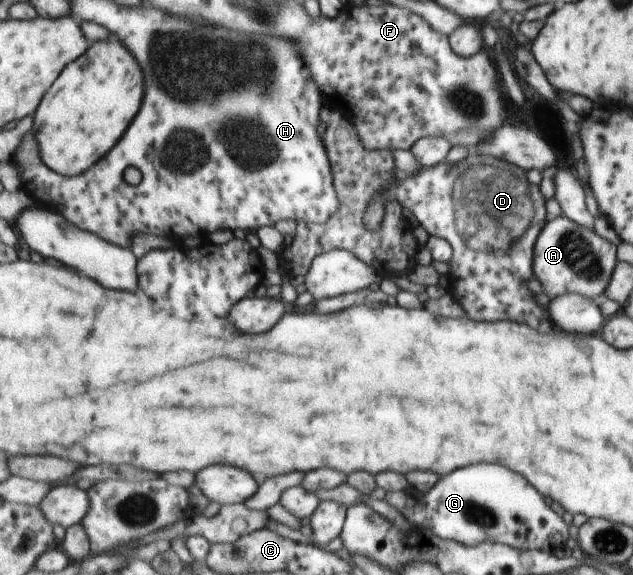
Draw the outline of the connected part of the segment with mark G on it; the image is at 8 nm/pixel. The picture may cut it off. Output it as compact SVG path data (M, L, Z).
M478 464L478 468L462 468L462 472L452 472L438 482L438 488L432 488L426 494L416 494L412 490L387 493L386 502L395 507L416 529L430 527L443 539L457 540L462 544L480 544L482 540L502 542L510 548L522 550L534 549L554 553L568 538L568 528L558 514L554 514L542 496L518 474L502 468L498 464Z

